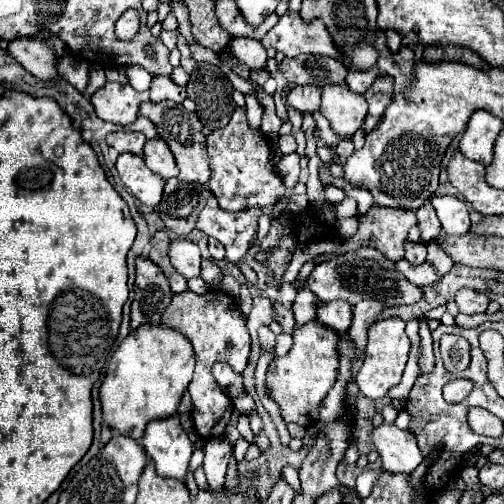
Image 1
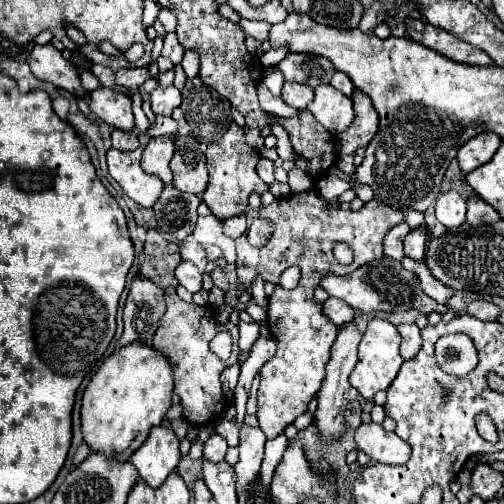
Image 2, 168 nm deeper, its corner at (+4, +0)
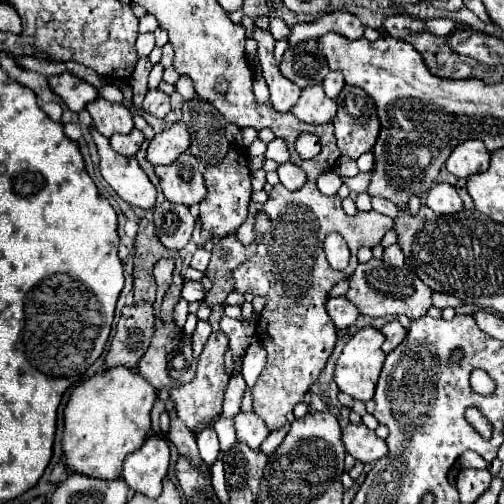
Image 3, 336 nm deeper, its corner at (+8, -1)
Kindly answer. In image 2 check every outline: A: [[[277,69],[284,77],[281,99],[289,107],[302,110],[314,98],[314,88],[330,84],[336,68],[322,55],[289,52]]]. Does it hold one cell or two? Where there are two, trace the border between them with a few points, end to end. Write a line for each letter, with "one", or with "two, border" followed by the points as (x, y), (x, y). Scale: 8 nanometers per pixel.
A: two, border (285, 81), (295, 81), (307, 84), (313, 88)

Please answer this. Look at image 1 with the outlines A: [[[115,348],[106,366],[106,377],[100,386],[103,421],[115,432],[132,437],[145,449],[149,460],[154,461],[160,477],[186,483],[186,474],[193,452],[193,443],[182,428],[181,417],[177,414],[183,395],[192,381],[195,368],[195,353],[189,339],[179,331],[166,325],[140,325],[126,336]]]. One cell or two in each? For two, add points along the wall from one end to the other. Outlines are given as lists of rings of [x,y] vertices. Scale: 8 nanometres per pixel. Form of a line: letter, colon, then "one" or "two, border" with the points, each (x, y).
A: two, border (176, 414), (152, 419), (145, 426), (140, 442)

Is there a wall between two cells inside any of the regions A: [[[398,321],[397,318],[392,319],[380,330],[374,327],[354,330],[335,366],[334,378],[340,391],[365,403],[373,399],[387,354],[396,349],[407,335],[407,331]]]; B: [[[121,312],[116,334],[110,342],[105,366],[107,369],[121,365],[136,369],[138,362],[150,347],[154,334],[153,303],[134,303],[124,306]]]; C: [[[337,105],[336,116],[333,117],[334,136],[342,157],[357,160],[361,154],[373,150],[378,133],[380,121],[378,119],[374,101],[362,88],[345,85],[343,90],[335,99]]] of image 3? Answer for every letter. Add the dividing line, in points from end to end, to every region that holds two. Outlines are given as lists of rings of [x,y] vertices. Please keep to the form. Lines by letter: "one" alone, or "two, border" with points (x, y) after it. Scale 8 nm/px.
A: two, border (380, 329), (384, 337), (381, 349), (386, 354)
B: one
C: one

